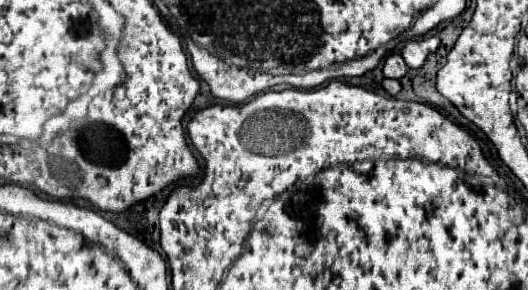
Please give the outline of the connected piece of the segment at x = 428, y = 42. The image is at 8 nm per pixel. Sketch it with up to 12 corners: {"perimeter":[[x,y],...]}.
{"perimeter":[[426,35],[408,41],[400,55],[408,67],[420,69],[438,49],[440,39]]}

